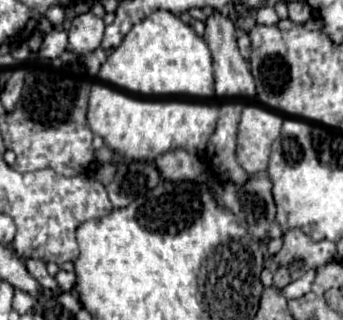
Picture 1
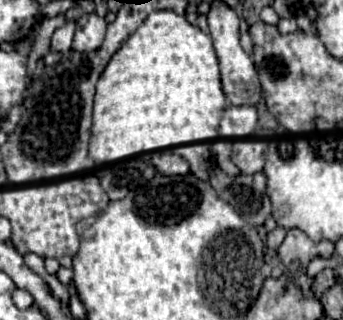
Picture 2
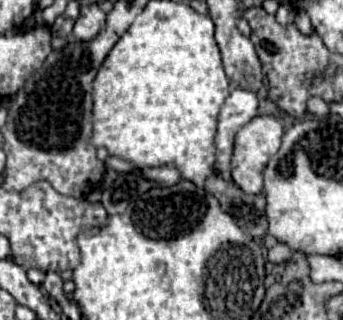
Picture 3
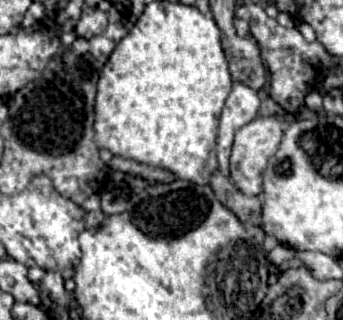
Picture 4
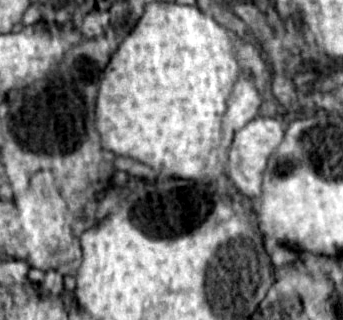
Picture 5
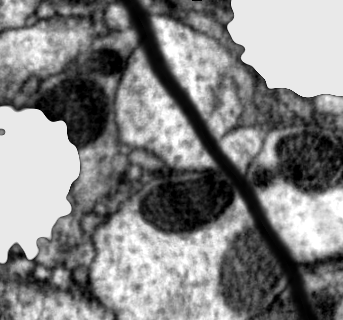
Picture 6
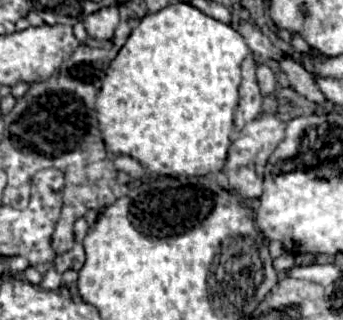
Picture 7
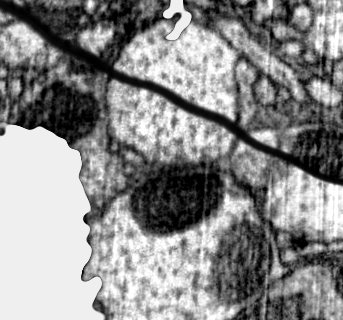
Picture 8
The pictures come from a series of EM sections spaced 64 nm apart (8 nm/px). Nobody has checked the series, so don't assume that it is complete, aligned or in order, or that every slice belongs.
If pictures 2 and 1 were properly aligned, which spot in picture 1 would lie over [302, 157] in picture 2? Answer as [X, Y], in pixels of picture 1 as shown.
[305, 162]

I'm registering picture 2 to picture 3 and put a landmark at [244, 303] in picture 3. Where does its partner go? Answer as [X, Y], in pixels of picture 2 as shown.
[243, 290]

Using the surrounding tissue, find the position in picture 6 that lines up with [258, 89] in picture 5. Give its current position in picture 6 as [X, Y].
[239, 98]

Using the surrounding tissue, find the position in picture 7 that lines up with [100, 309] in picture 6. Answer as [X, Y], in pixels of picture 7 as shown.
[87, 315]

